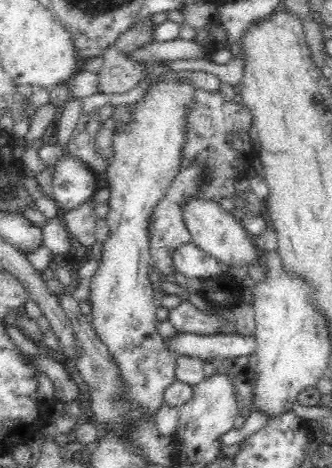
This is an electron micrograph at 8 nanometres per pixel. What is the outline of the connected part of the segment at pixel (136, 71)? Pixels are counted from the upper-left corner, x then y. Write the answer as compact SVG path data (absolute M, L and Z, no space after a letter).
M108 44L102 52L103 65L98 72L98 90L102 94L122 94L136 87L136 82L143 79L143 62L126 57L115 44Z

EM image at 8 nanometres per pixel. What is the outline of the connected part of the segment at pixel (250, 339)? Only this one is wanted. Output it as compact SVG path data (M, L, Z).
M178 333L173 338L163 338L166 349L177 356L200 358L202 361L234 360L240 356L249 356L256 352L257 343L254 336L239 334L200 335L195 333Z

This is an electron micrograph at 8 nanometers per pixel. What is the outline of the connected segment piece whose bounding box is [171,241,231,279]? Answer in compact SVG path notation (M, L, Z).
M192 241L179 246L171 257L176 270L188 278L218 276L218 274L226 274L231 268L198 248Z

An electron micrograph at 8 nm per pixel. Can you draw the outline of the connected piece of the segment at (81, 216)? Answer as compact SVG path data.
M93 195L84 202L80 202L76 208L64 213L64 222L66 222L68 232L86 248L91 248L97 242L94 237L94 228L98 219L94 213L95 208Z

